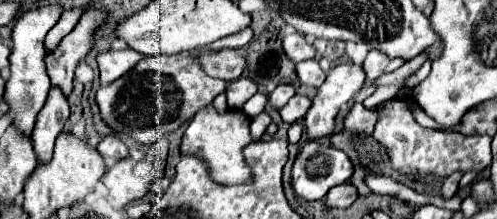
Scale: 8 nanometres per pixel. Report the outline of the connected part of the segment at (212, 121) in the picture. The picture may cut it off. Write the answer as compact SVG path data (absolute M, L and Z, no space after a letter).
M214 105L202 107L194 119L190 121L188 129L184 131L180 153L182 155L194 155L200 161L206 163L206 169L210 171L210 179L214 179L220 185L242 185L250 183L252 169L246 163L242 149L250 145L254 139L250 135L250 117L242 109L226 109L224 113L218 113Z

